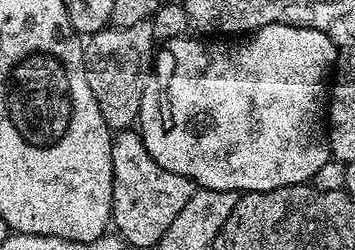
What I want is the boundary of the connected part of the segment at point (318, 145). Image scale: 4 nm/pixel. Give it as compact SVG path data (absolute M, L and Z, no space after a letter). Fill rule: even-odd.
M270 23L259 31L253 32L249 37L241 41L203 41L198 37L182 36L176 39L165 40L157 50L154 66L154 74L151 81L144 87L141 97L141 111L138 114L139 122L167 123L170 126L170 135L174 140L166 151L166 159L161 160L162 167L172 173L187 175L194 180L199 188L207 191L271 191L297 183L310 183L316 173L325 163L331 162L330 141L328 127L324 122L324 116L328 111L327 91L338 61L338 51L334 48L334 42L316 29L311 27L293 27L287 23Z

